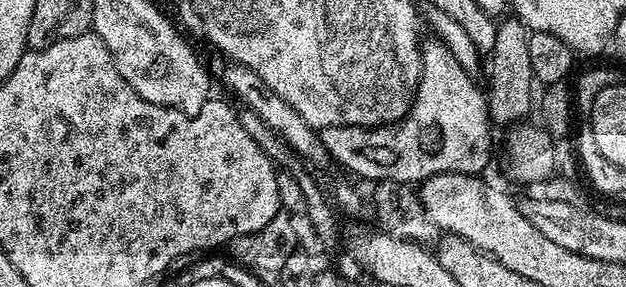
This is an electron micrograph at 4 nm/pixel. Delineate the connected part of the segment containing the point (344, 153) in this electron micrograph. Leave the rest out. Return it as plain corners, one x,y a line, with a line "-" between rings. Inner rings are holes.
430,41
422,43
423,63
419,86
415,89
411,110
400,122
374,128
325,126
318,131
321,144
325,144
327,157
332,163
344,166
349,173
356,174
359,178
368,178
368,183
371,184
376,182
422,184
426,178
438,174
479,176
484,173
483,169
491,158
491,130
493,131
491,114
487,111
487,95
480,87
479,90
475,87
476,79
463,70
443,42

